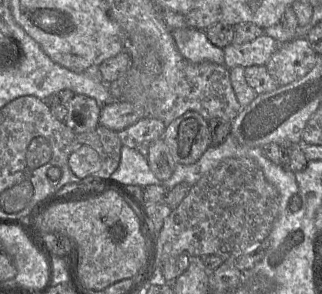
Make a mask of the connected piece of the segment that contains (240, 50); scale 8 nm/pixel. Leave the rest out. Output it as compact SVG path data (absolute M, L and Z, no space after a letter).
M265 33L248 43L228 45L224 48L225 66L229 70L236 66L266 66L277 48L278 42Z

